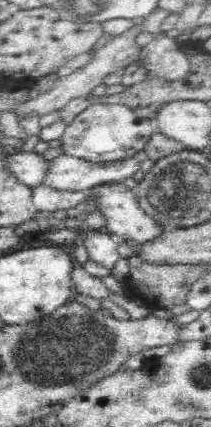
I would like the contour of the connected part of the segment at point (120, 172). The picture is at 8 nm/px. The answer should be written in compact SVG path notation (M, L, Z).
M140 150L140 152L134 154L132 158L115 160L114 162L88 162L82 160L82 158L64 154L50 161L48 168L45 170L44 180L41 181L41 184L56 189L57 191L87 191L98 185L123 181L125 178L132 177L139 169L142 169L145 173L149 171L154 163L155 161L150 160L148 156L146 156L144 150Z

